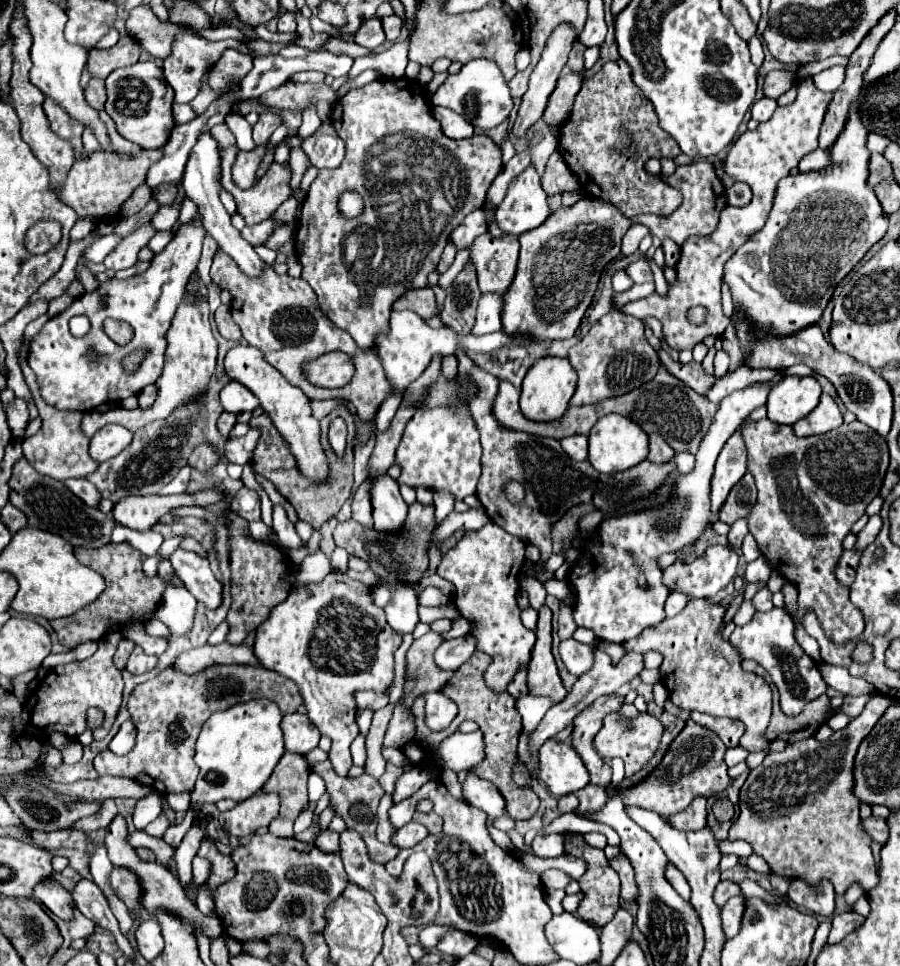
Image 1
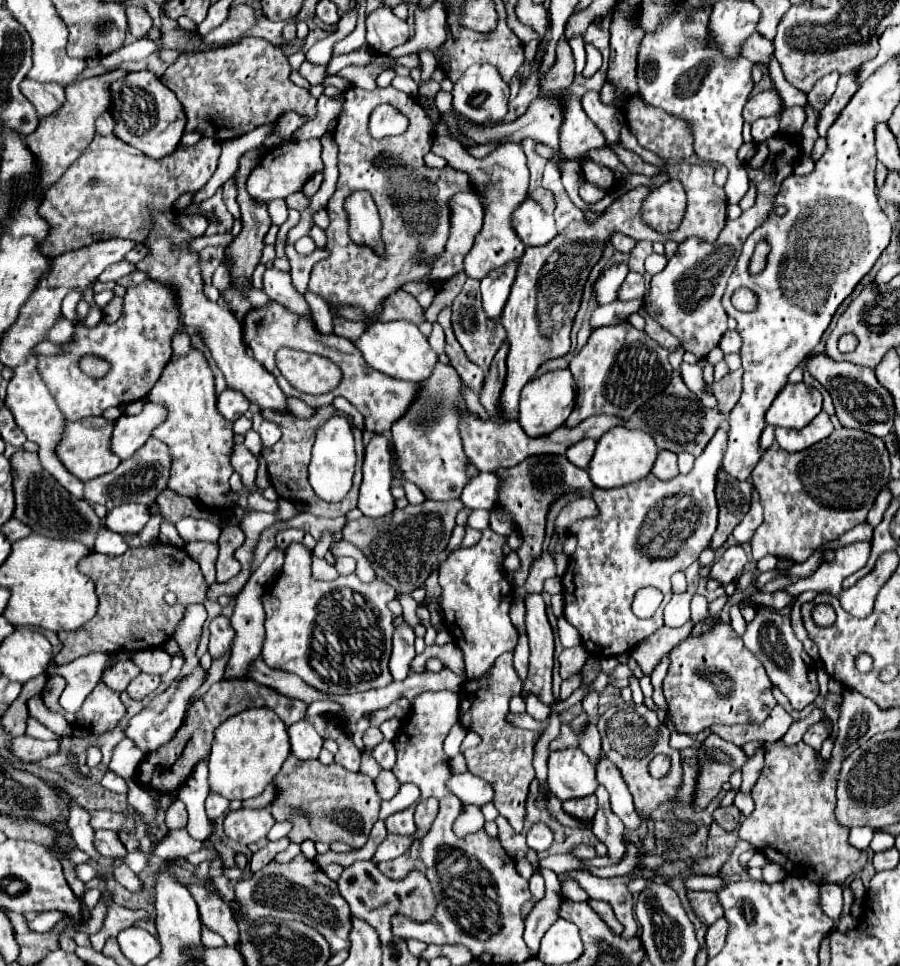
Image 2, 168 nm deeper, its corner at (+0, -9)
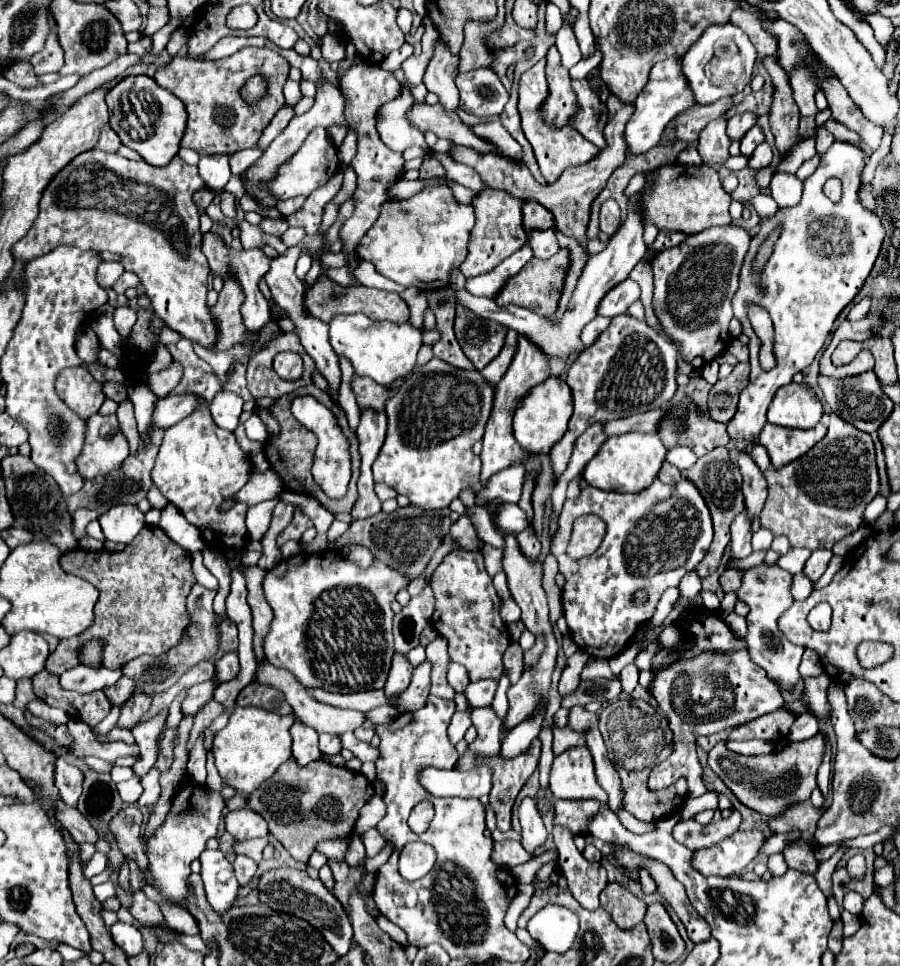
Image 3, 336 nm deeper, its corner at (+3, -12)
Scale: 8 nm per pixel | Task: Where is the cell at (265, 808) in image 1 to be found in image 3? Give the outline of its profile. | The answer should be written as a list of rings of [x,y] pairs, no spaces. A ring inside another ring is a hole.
[[[249,808],[229,812],[225,816],[225,828],[235,840],[251,840],[251,838],[261,838],[269,834],[267,822],[261,818],[261,814]]]

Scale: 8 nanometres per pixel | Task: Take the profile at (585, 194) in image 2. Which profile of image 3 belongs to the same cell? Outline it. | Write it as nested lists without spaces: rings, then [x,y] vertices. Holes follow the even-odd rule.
[[[607,200],[600,208],[599,228],[605,236],[613,236],[619,230],[621,224],[621,212],[619,204],[615,200]]]

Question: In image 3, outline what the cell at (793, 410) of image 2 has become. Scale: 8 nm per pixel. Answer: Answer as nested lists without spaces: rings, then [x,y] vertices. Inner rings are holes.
[[[809,384],[781,386],[769,406],[767,420],[785,428],[815,428],[823,416],[823,406]]]

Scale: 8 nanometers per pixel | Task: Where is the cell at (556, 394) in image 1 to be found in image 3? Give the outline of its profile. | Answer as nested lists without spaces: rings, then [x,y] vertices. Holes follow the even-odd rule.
[[[549,376],[545,382],[535,386],[521,402],[519,410],[513,414],[513,434],[519,446],[527,454],[549,454],[549,450],[563,438],[567,432],[567,422],[573,414],[573,396],[571,388],[563,378]]]

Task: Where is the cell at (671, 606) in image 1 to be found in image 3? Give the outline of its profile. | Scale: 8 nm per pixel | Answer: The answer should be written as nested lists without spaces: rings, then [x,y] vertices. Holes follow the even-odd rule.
[[[752,552],[746,559],[727,564],[725,570],[730,570],[736,567],[747,569],[758,566],[763,563],[765,556],[766,552]]]

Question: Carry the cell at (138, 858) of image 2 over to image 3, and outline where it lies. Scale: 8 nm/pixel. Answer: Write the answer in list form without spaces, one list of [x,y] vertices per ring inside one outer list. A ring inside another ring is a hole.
[[[96,851],[87,866],[85,865],[83,868],[85,878],[90,879],[93,876],[103,872],[106,868],[107,861],[108,858],[105,854]]]

